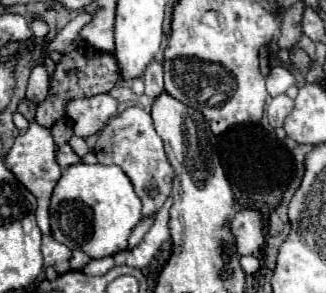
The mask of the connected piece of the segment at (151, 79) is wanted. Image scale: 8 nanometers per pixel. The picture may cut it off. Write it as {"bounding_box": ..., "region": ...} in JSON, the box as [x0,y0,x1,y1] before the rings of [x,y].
{"bounding_box":[144,60,164,98],"region":[[[152,60],[152,64],[144,70],[144,84],[146,84],[146,96],[156,98],[158,92],[164,92],[164,82],[162,82],[162,64]]]}

